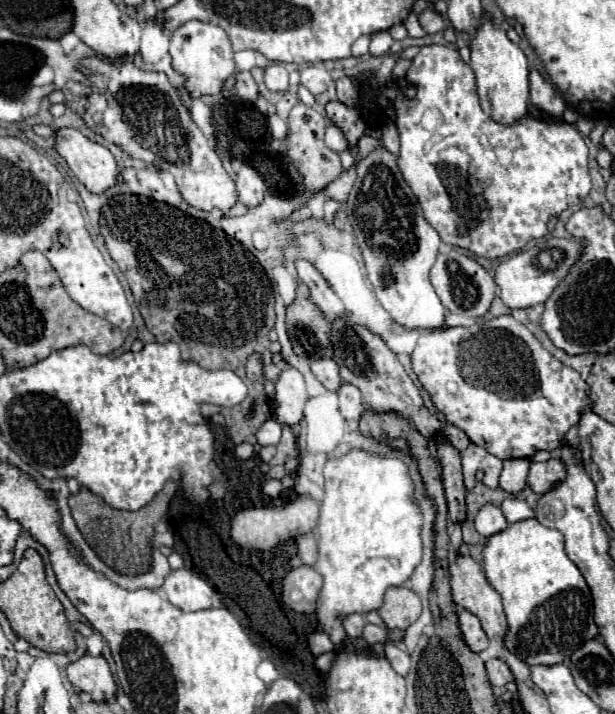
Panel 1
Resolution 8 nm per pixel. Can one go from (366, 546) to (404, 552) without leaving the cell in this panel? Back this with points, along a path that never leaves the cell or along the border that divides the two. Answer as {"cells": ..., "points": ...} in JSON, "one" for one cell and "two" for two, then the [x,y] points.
{"cells":"one","points":[[402,544]]}

